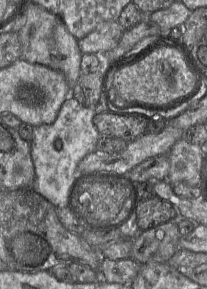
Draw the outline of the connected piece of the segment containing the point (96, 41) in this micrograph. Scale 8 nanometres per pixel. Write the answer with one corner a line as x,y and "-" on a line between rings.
117,21
100,23
92,32
78,40
82,54
101,55
114,49
125,29

